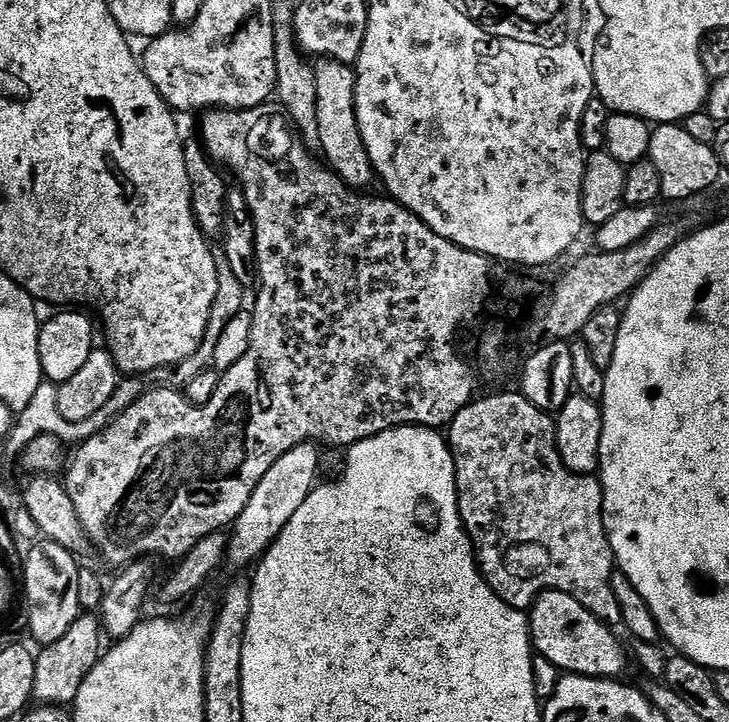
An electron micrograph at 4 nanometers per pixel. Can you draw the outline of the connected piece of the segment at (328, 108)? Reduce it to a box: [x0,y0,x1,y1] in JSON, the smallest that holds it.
[313,58,374,190]

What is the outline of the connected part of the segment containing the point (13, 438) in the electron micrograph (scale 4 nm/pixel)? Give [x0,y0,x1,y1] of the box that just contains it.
[4,249,247,455]

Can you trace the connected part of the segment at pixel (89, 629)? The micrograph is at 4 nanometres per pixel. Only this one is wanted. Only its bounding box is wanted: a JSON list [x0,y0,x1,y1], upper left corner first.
[32,614,102,706]

